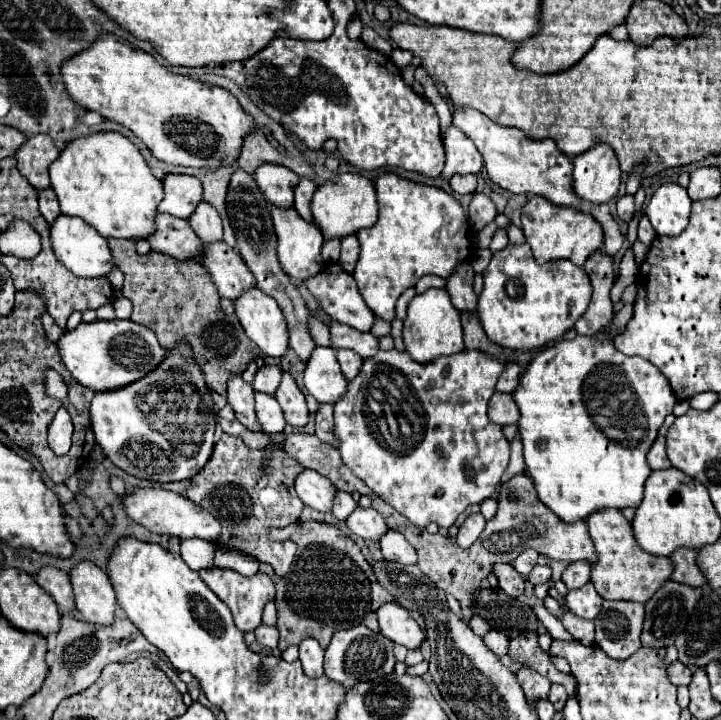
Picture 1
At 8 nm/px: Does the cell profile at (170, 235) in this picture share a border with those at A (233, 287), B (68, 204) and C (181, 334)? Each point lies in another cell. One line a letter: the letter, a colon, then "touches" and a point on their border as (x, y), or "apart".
A: touches (203, 252)
B: touches (154, 226)
C: touches (174, 256)

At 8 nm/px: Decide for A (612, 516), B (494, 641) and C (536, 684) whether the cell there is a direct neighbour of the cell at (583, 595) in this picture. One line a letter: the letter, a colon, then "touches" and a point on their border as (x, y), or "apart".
A: touches (597, 591)
B: apart
C: apart

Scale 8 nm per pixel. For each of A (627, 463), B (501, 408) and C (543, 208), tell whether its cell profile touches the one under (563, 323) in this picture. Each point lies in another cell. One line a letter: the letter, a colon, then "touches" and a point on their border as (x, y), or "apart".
A: touches (548, 344)
B: apart
C: touches (549, 260)

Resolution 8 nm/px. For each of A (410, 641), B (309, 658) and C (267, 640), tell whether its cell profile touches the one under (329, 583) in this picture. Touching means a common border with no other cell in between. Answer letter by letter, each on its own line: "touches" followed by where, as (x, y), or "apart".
A: touches (379, 609)
B: touches (315, 640)
C: touches (278, 635)

